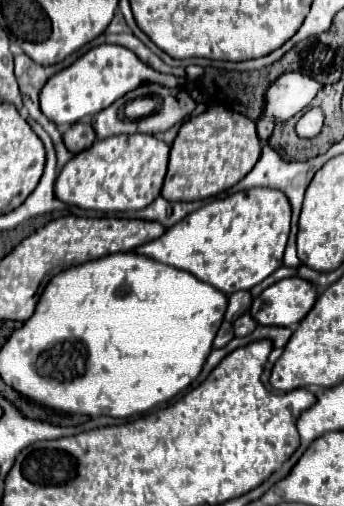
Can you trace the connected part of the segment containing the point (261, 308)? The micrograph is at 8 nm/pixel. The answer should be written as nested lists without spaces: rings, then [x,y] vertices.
[[[289,277],[289,279],[281,279],[277,283],[273,283],[271,287],[267,287],[251,305],[251,315],[253,319],[257,319],[259,325],[279,325],[279,327],[289,327],[293,323],[299,323],[305,319],[305,315],[313,309],[317,301],[317,287],[301,277]]]

